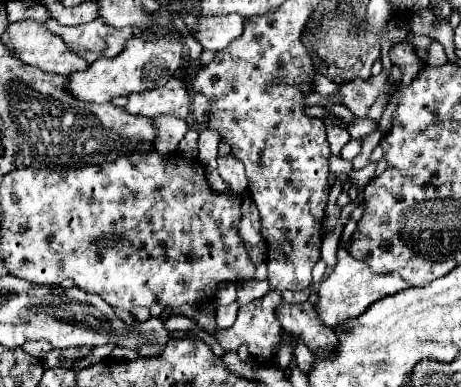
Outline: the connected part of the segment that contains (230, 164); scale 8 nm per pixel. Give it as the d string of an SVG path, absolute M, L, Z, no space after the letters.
M230 155L218 157L218 173L228 183L230 191L242 195L248 189L248 181L246 181L246 175L244 175L242 163L234 161L234 157L230 157Z

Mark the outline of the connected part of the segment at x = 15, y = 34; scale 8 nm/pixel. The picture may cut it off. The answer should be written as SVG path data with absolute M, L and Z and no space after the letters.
M18 21L18 23L10 23L2 35L2 43L4 47L22 63L38 67L46 73L58 73L58 75L68 75L74 71L84 71L86 69L86 61L78 55L74 55L72 51L68 51L68 47L64 45L64 41L56 35L52 35L44 25L36 23L36 21Z

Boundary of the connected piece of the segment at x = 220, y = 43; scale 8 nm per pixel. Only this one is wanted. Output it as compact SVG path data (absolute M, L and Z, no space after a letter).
M208 17L198 21L198 41L208 51L222 51L244 31L244 17Z

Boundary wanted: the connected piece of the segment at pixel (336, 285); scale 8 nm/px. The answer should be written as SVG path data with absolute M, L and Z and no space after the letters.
M340 243L338 263L318 287L318 303L314 305L314 311L326 327L332 327L338 321L344 321L346 317L358 317L358 313L362 313L374 301L378 301L386 295L398 293L406 287L408 287L406 281L402 281L402 277L398 277L398 273L390 273L390 275L370 273L370 269L366 269L366 265L362 265L362 261L354 261L354 257L350 257L346 247Z

